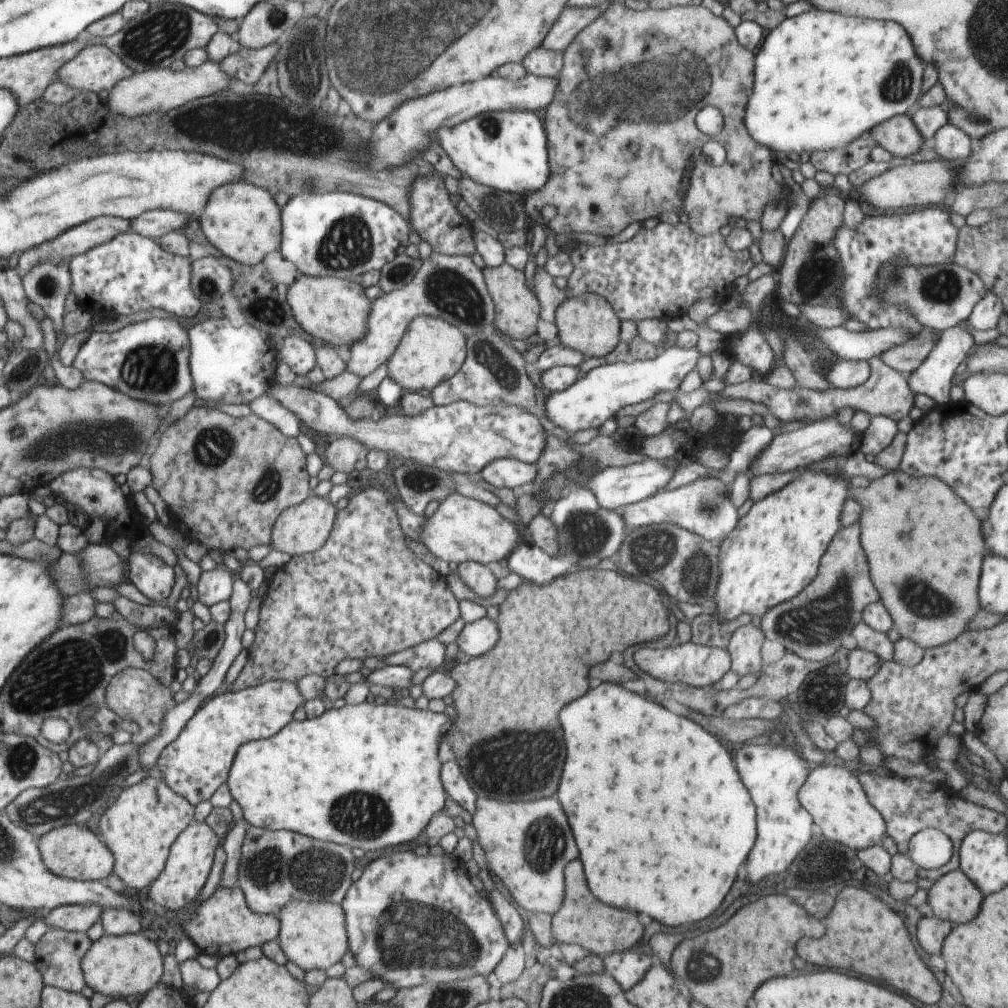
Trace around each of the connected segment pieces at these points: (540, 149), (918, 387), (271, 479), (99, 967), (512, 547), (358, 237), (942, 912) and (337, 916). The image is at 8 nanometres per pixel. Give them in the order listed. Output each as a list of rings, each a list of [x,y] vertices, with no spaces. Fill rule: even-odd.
[[[530,110],[493,111],[474,116],[454,128],[436,130],[442,150],[463,176],[508,193],[530,196],[550,176],[547,135],[542,120]]]
[[[964,324],[940,332],[932,352],[926,356],[926,360],[916,370],[910,372],[906,379],[910,390],[915,395],[922,394],[930,397],[937,405],[945,406],[947,403],[950,403],[950,389],[958,381],[956,369],[964,360],[966,353],[974,346],[974,343],[975,341],[972,334],[970,334],[970,330]]]
[[[221,406],[193,407],[188,410],[188,413],[182,419],[167,427],[166,432],[160,437],[160,442],[158,442],[156,450],[154,450],[154,454],[150,456],[151,485],[155,487],[160,498],[168,505],[172,519],[171,524],[190,541],[197,541],[208,550],[216,549],[227,552],[243,548],[248,551],[258,545],[270,545],[272,528],[278,516],[285,509],[297,506],[313,494],[309,484],[311,477],[308,470],[306,470],[307,460],[307,455],[298,444],[296,437],[282,434],[276,426],[266,422],[256,414],[252,413],[250,416],[240,418],[225,413]]]
[[[140,933],[103,935],[94,942],[94,950],[86,954],[86,985],[95,993],[115,999],[125,1000],[128,996],[146,994],[160,982],[162,972],[162,956],[156,944]]]
[[[454,492],[446,500],[440,502],[432,516],[425,516],[425,522],[420,525],[420,542],[428,551],[448,563],[477,561],[479,564],[500,562],[506,556],[511,556],[521,545],[522,538],[515,524],[507,520],[498,510],[484,502],[466,498]]]
[[[335,191],[325,194],[300,194],[292,196],[280,210],[281,253],[292,262],[300,274],[312,277],[350,279],[382,268],[403,254],[410,244],[412,231],[404,216],[381,201],[358,193]]]
[[[961,869],[940,876],[928,890],[927,903],[933,914],[953,926],[973,920],[980,911],[982,892]]]
[[[293,899],[284,904],[278,914],[280,922],[279,946],[287,961],[293,962],[304,971],[327,970],[342,960],[349,949],[346,922],[341,904],[330,901],[307,902]]]

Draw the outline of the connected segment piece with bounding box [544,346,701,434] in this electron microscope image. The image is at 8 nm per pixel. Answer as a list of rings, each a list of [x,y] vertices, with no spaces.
[[[672,346],[668,350],[661,350],[653,359],[627,360],[603,364],[593,368],[567,390],[551,393],[546,397],[544,410],[552,425],[563,428],[572,434],[578,430],[598,428],[607,419],[612,419],[616,413],[626,407],[634,406],[644,400],[655,397],[660,392],[671,392],[679,388],[684,377],[697,368],[701,354],[697,348],[678,348]]]

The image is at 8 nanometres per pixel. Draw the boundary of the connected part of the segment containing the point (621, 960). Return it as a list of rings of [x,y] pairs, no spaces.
[[[639,948],[612,952],[605,956],[605,974],[612,976],[625,992],[633,988],[653,966],[655,957]]]

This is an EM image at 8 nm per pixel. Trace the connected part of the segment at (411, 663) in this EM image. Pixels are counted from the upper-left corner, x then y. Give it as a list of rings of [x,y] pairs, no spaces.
[[[437,638],[422,642],[413,648],[406,648],[400,652],[400,664],[406,665],[412,672],[422,669],[442,668],[445,654],[445,645]]]

